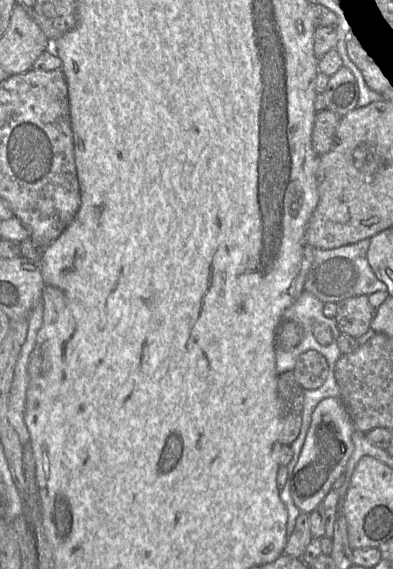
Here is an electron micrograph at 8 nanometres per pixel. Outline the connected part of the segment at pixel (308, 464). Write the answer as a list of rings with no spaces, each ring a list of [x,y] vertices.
[[[328,397],[318,403],[312,413],[305,442],[292,472],[290,491],[294,503],[301,512],[313,511],[344,473],[354,451],[352,441],[354,431],[353,423],[340,398]]]

